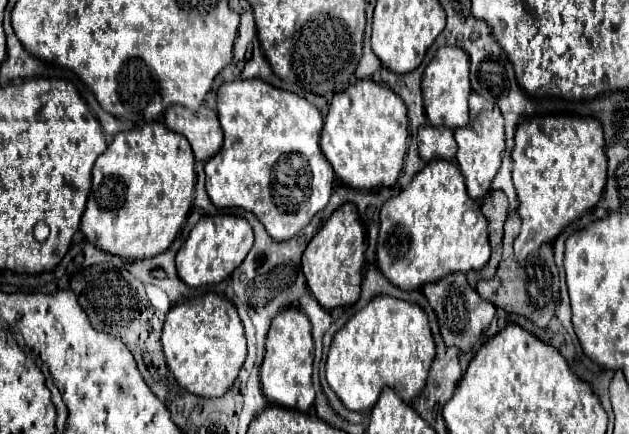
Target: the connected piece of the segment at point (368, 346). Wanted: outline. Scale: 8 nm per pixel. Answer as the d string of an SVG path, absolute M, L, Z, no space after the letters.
M375 296L333 336L325 372L331 390L341 402L349 410L361 412L373 408L383 386L393 388L401 400L411 402L423 390L433 360L435 342L425 310L413 302Z

